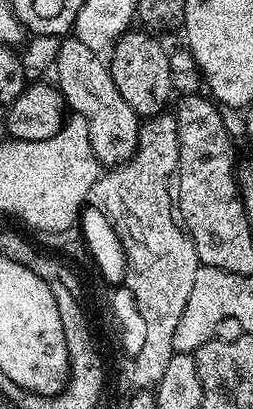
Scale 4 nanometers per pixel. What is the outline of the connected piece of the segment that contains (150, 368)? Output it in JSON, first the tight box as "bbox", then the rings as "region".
{"bbox":[87,110,201,390],"region":[[[165,110],[159,116],[147,117],[140,125],[136,139],[136,152],[124,164],[109,167],[88,191],[87,203],[98,207],[96,196],[130,208],[140,216],[140,242],[152,250],[154,260],[134,260],[136,274],[127,284],[146,322],[146,340],[140,352],[132,358],[132,380],[136,388],[148,390],[160,383],[173,356],[172,339],[178,320],[186,309],[194,283],[195,272],[201,263],[194,250],[194,242],[180,219],[180,147],[176,137],[176,117]]]}

